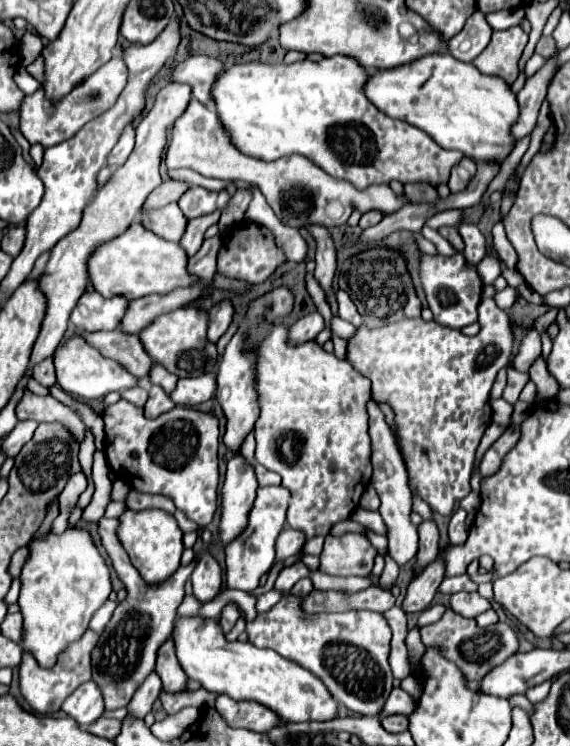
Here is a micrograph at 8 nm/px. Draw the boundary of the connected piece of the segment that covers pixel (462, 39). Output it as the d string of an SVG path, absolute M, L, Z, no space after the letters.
M475 11L465 27L453 37L449 39L449 49L451 49L451 55L459 61L473 61L487 45L489 45L489 39L491 39L491 25L487 23L487 15L483 11Z

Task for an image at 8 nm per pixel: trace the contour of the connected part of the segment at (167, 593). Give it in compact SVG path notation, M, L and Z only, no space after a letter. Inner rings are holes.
M99 519L99 533L101 533L101 541L103 547L107 551L107 555L113 561L115 571L119 573L119 579L125 583L127 587L127 599L123 603L117 605L111 621L107 623L105 631L101 633L101 641L93 651L93 679L107 679L107 701L105 701L105 711L115 711L119 707L127 707L131 697L135 695L135 689L139 689L139 685L143 683L143 679L155 669L155 655L157 649L161 647L161 643L173 633L171 623L175 623L175 615L177 615L177 607L185 597L185 583L195 567L195 561L187 567L179 567L163 585L147 585L141 575L137 573L137 569L131 565L127 551L123 549L123 545L119 545L119 535L115 533L115 529L119 529L119 521L117 519Z

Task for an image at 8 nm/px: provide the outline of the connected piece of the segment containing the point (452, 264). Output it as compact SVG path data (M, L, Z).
M421 253L419 279L421 279L423 291L425 291L427 305L439 325L461 329L461 327L477 321L477 305L483 295L483 281L477 273L477 267L471 265L463 253L455 253L451 257Z

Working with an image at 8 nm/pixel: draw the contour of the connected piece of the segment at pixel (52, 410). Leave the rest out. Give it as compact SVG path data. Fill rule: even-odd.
M27 393L27 397L23 397L23 401L19 403L19 421L59 421L63 423L79 441L83 439L85 433L85 423L81 421L81 417L67 405L59 403L57 399L53 399L51 395L35 395L35 393Z

